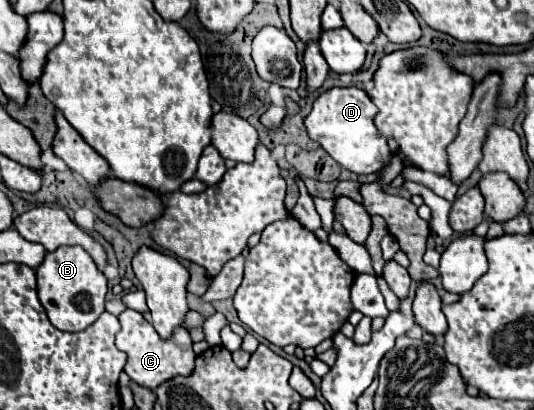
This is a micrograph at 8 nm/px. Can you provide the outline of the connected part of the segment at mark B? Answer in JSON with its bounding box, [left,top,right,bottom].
[35,246,107,332]

